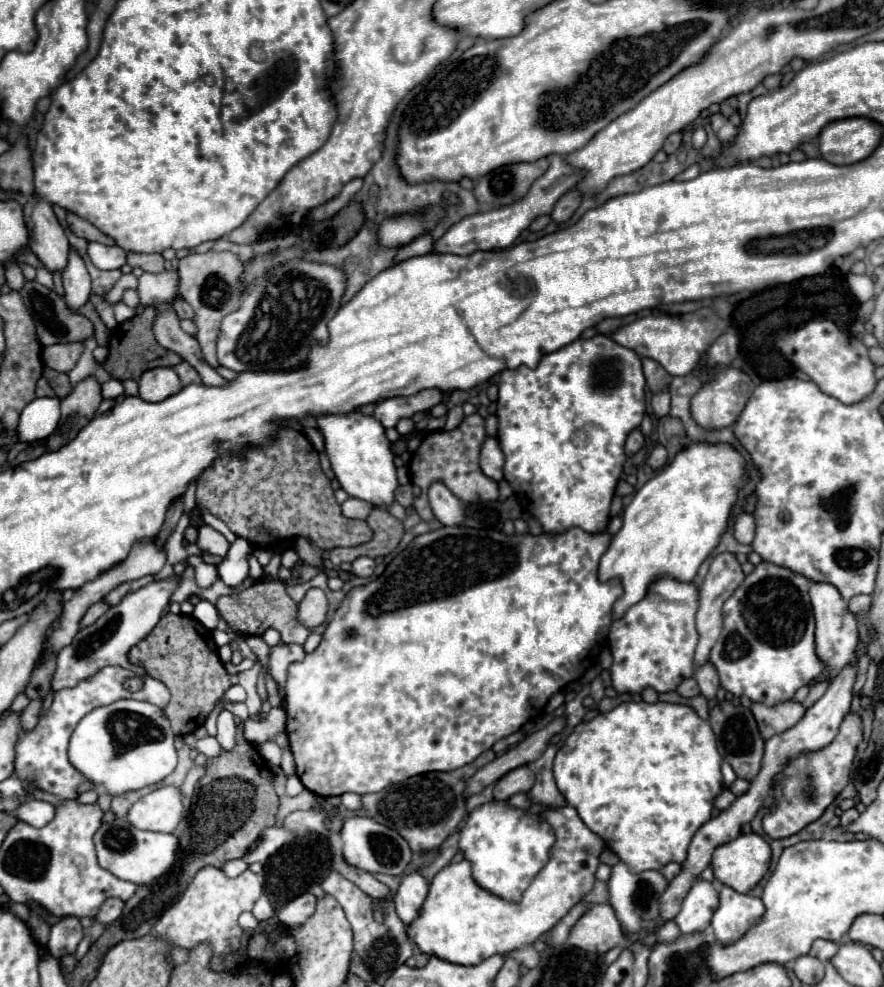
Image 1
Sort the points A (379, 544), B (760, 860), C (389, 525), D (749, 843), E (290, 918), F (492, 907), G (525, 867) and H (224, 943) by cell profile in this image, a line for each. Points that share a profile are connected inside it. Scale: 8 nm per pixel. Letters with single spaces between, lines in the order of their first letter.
A C
B D
E
F
G
H

